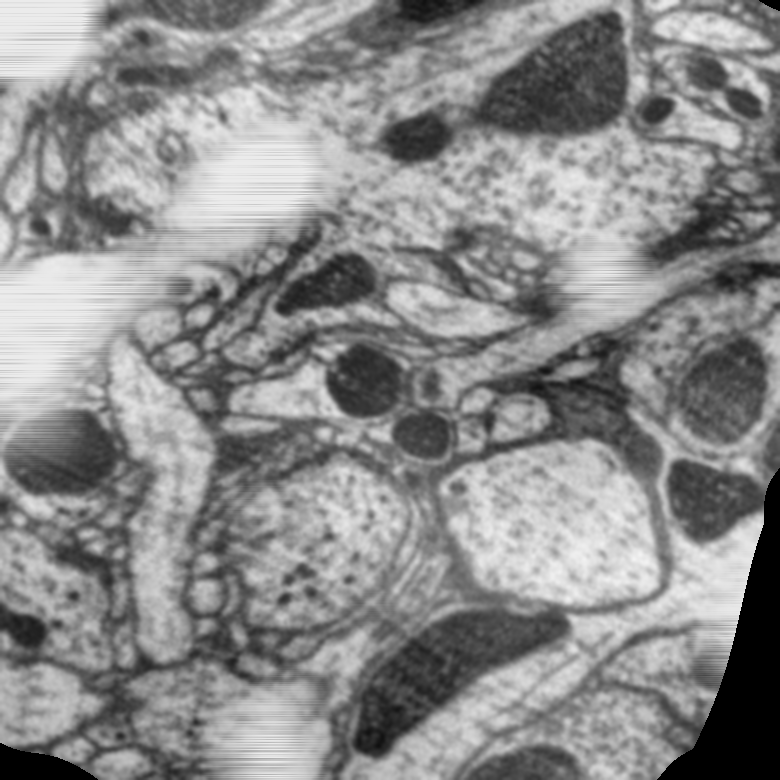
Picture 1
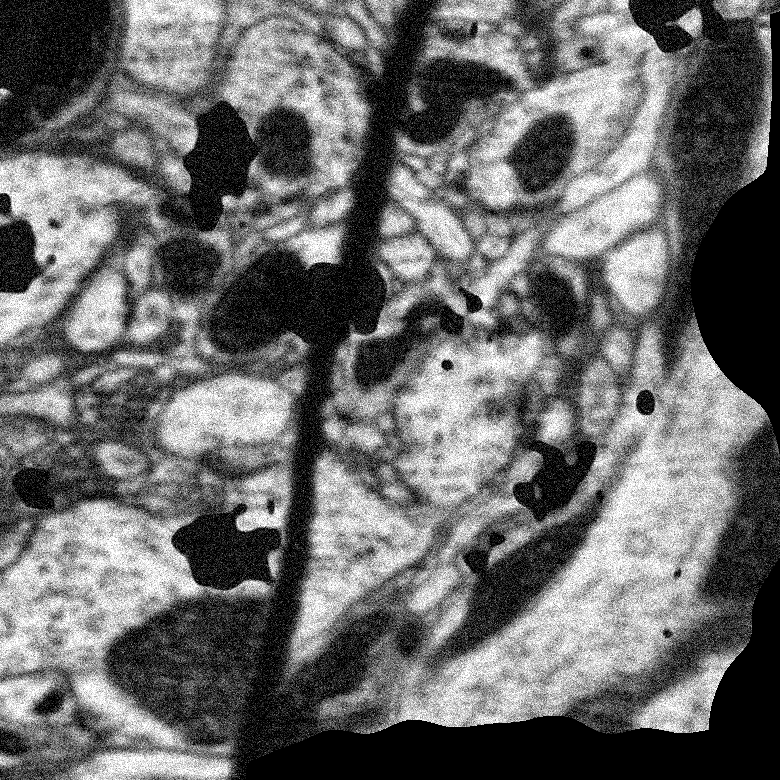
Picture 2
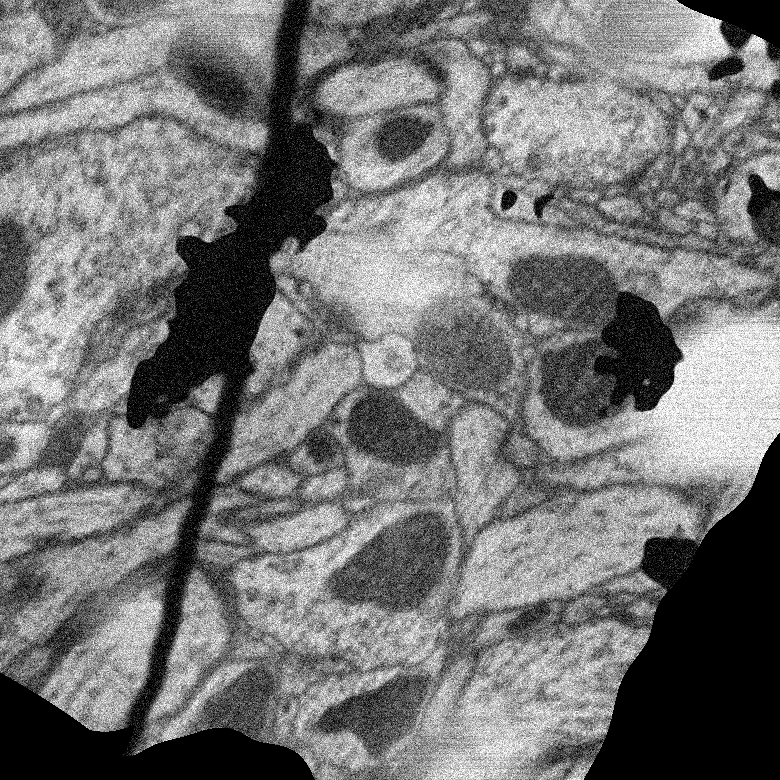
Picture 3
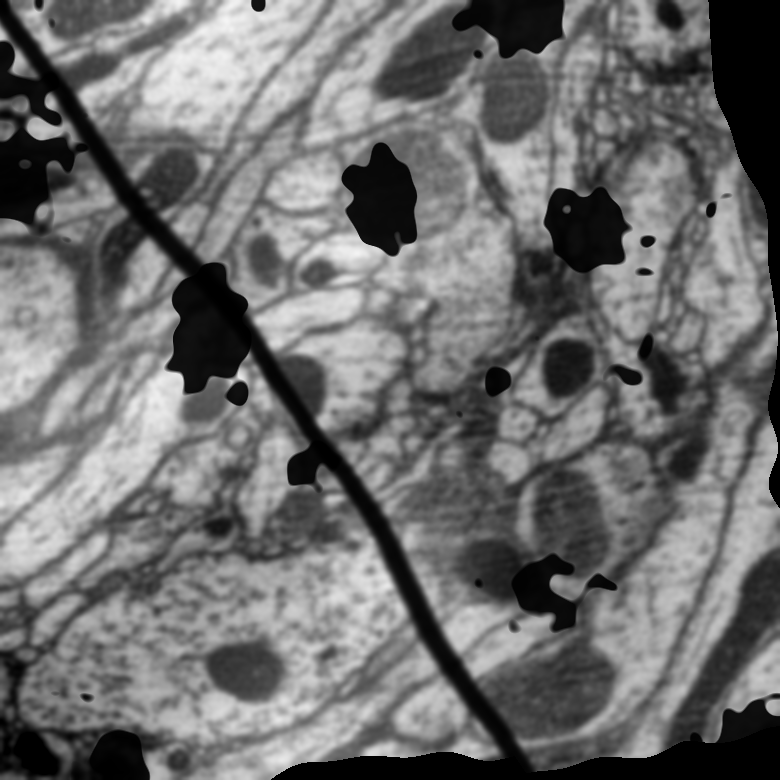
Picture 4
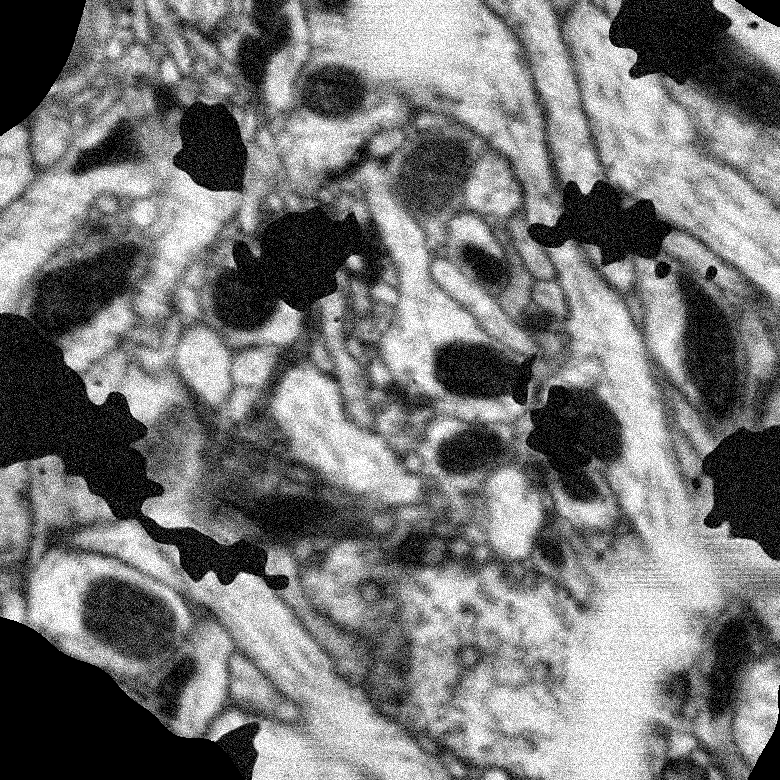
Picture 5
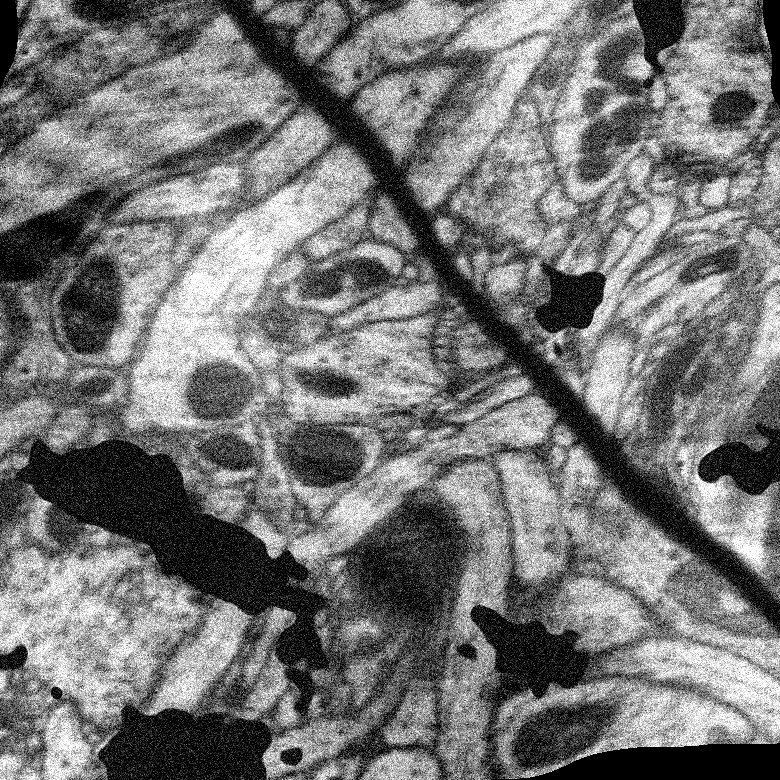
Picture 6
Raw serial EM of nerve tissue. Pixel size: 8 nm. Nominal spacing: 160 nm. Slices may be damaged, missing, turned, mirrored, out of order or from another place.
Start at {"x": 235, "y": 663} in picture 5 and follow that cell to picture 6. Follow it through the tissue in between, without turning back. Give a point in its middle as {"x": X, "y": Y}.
{"x": 415, "y": 722}

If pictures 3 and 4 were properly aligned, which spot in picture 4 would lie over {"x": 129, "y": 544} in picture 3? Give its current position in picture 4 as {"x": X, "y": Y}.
{"x": 85, "y": 438}

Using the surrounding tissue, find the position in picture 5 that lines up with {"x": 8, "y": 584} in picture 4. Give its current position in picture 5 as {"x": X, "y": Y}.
{"x": 704, "y": 667}

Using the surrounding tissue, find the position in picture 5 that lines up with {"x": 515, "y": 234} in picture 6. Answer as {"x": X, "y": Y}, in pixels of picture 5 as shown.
{"x": 319, "y": 137}

